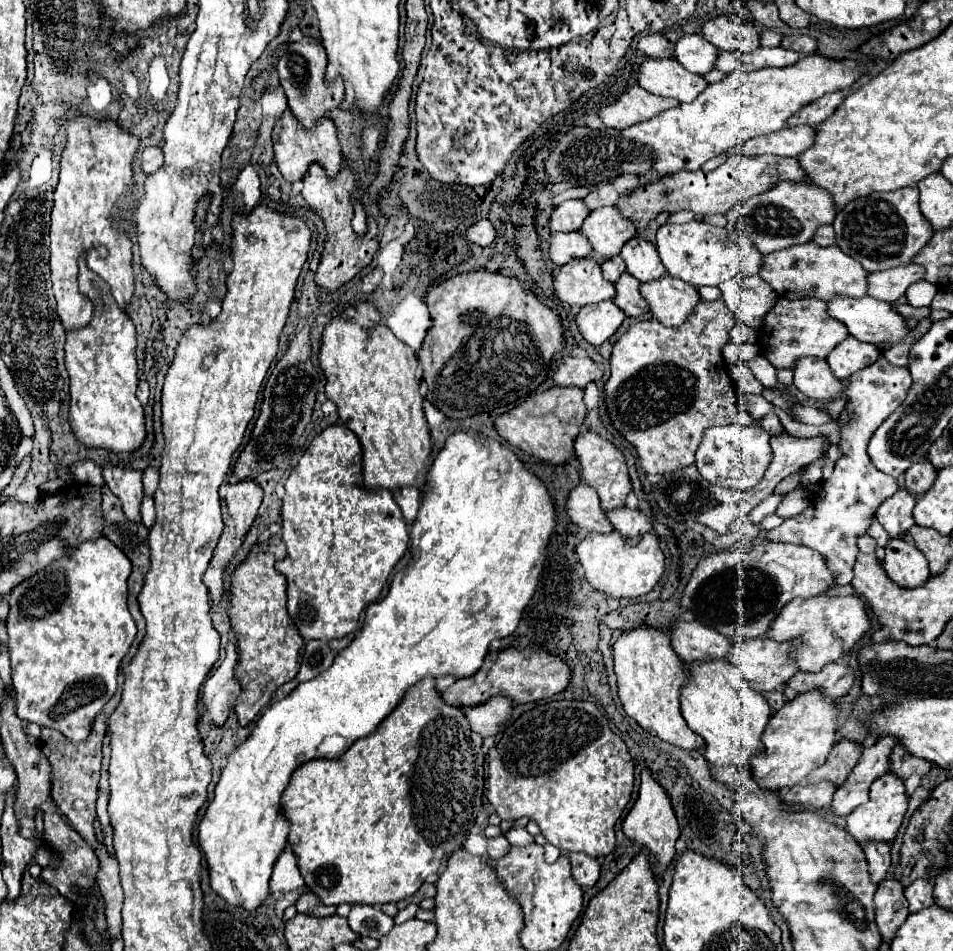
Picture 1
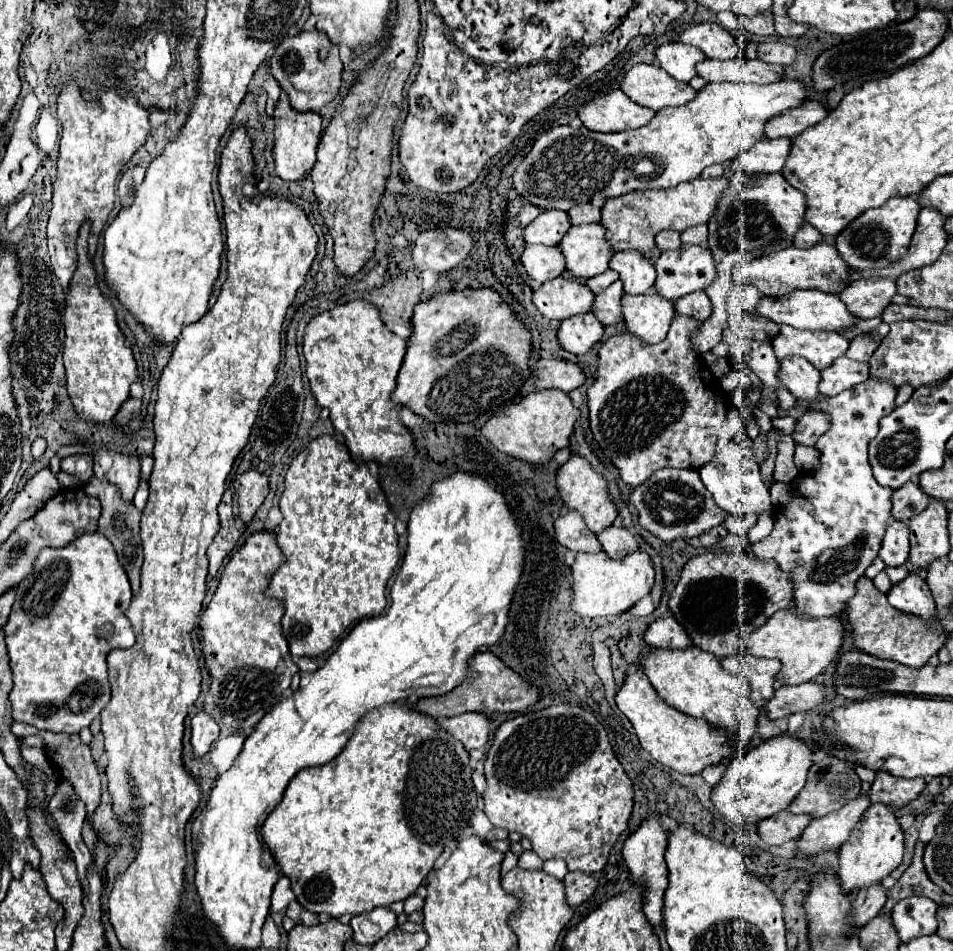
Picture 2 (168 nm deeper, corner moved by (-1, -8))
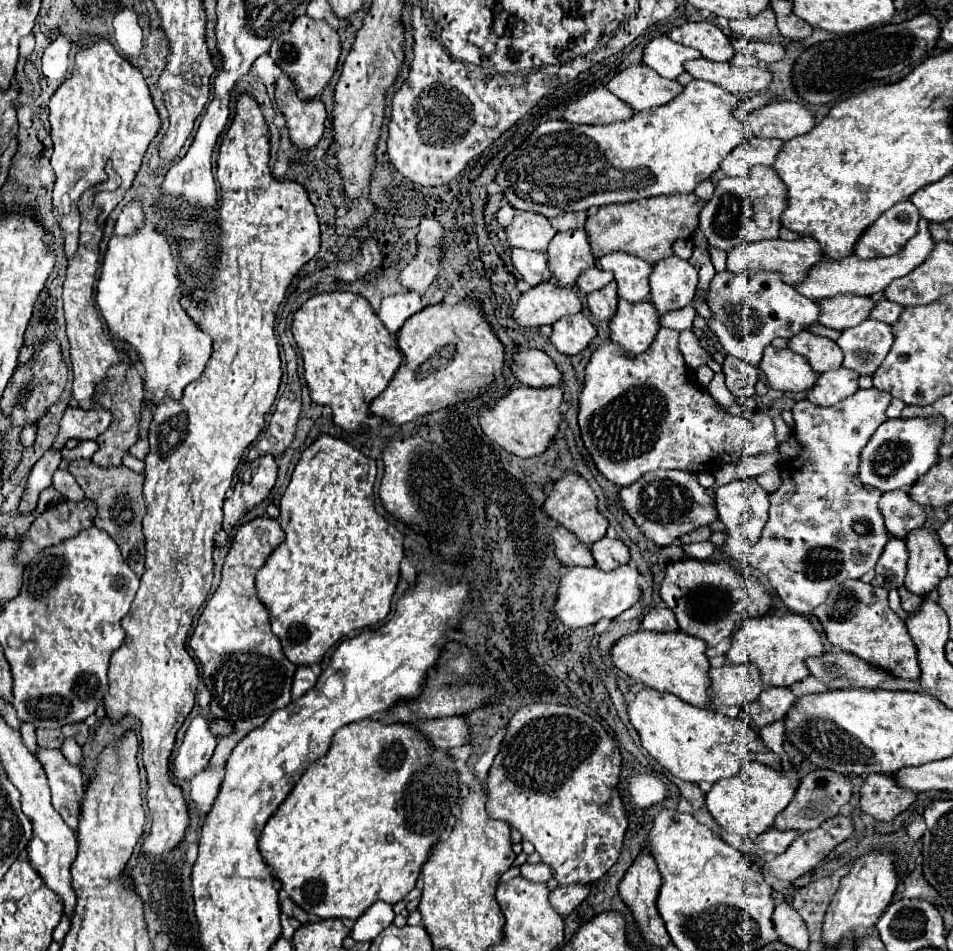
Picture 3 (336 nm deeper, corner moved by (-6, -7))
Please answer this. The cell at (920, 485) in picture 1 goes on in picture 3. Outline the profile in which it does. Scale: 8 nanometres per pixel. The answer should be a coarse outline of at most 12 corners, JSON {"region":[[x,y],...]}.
{"region":[[908,491],[880,499],[886,529],[906,537],[926,521],[924,507]]}

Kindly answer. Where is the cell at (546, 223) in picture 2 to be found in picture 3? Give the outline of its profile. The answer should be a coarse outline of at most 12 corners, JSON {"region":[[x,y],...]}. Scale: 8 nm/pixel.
{"region":[[520,213],[506,227],[512,247],[546,251],[556,235],[540,213]]}

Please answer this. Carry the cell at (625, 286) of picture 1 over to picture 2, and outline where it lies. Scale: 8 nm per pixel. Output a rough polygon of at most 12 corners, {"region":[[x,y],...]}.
{"region":[[619,280],[595,294],[593,314],[601,324],[623,322]]}

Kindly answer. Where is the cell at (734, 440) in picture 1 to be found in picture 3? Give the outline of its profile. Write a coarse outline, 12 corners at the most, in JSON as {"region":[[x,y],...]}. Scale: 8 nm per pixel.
{"region":[[756,479],[716,489],[724,549],[750,571],[746,555],[768,519],[770,493]]}

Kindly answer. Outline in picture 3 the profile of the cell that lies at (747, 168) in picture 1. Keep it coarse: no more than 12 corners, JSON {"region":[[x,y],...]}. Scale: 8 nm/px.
{"region":[[674,193],[600,207],[586,221],[596,257],[656,265],[690,239],[706,201]]}

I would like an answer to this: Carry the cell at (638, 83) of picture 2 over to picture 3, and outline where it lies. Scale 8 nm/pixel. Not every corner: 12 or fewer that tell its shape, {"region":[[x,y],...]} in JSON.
{"region":[[648,65],[626,67],[606,87],[636,111],[684,91]]}

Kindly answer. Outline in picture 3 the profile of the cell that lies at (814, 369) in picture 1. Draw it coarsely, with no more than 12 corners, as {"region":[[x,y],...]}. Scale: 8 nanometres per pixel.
{"region":[[764,349],[760,369],[778,391],[810,391],[818,379],[806,357]]}

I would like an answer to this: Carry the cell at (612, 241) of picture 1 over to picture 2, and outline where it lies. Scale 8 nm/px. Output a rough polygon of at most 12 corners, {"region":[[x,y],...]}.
{"region":[[601,224],[571,226],[559,244],[567,272],[607,270],[613,248]]}

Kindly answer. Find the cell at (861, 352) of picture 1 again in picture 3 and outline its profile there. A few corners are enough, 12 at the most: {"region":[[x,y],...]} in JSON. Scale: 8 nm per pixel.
{"region":[[846,367],[818,375],[806,399],[830,407],[858,391],[858,373]]}

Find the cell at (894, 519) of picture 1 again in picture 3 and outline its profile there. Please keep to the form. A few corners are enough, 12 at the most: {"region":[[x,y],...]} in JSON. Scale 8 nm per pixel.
{"region":[[890,537],[872,583],[898,589],[908,571],[906,541]]}

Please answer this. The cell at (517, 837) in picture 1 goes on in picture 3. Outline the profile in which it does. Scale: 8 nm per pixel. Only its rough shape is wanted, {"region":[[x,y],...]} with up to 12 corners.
{"region":[[524,863],[522,877],[548,881],[554,871],[546,863]]}

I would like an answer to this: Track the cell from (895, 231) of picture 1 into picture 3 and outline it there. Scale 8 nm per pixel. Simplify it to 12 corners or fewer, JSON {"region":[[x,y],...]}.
{"region":[[912,201],[882,213],[854,245],[860,259],[896,255],[916,235]]}

